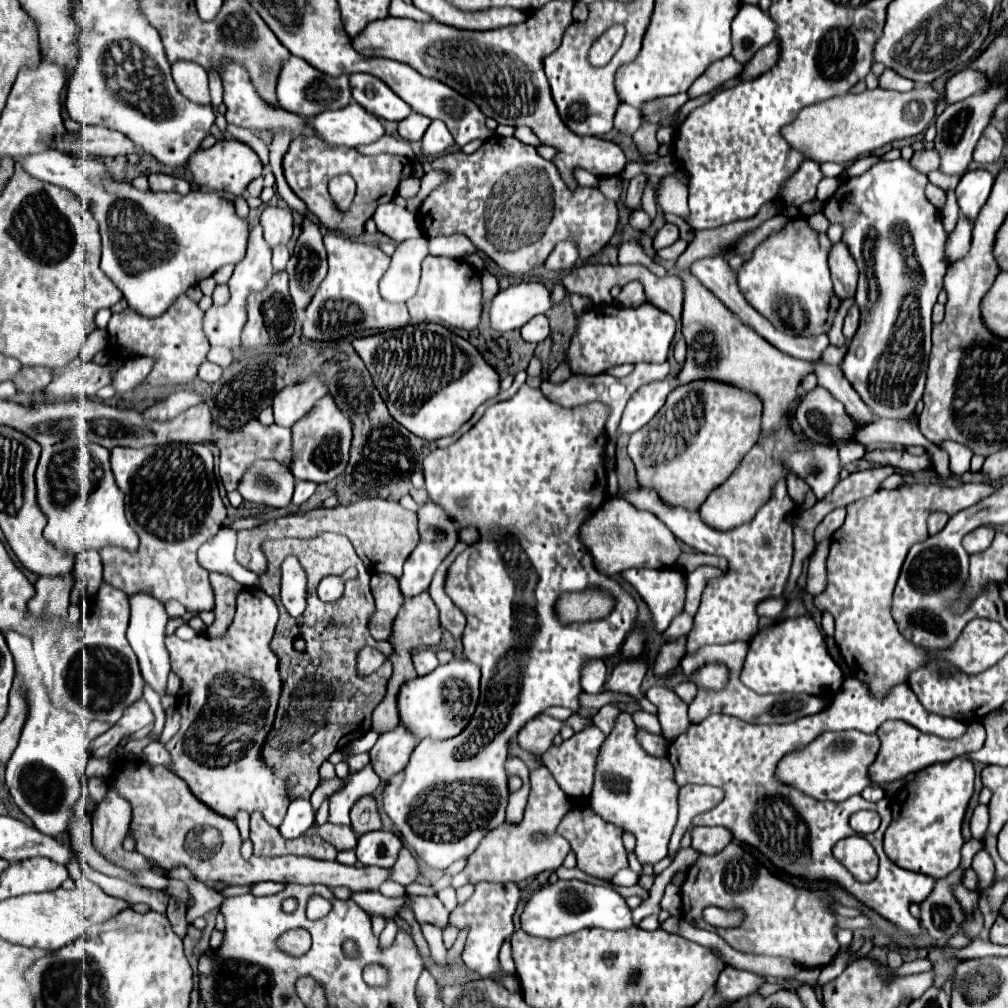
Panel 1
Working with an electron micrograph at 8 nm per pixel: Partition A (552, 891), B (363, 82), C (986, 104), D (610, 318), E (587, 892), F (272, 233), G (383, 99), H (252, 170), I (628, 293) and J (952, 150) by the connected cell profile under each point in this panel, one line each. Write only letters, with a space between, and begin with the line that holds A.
A E
B G
C J
D
F
H
I

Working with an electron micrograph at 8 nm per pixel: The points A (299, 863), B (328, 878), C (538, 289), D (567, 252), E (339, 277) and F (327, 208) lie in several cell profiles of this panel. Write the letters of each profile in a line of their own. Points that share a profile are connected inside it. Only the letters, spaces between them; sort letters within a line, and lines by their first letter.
A B
C
D
E
F

